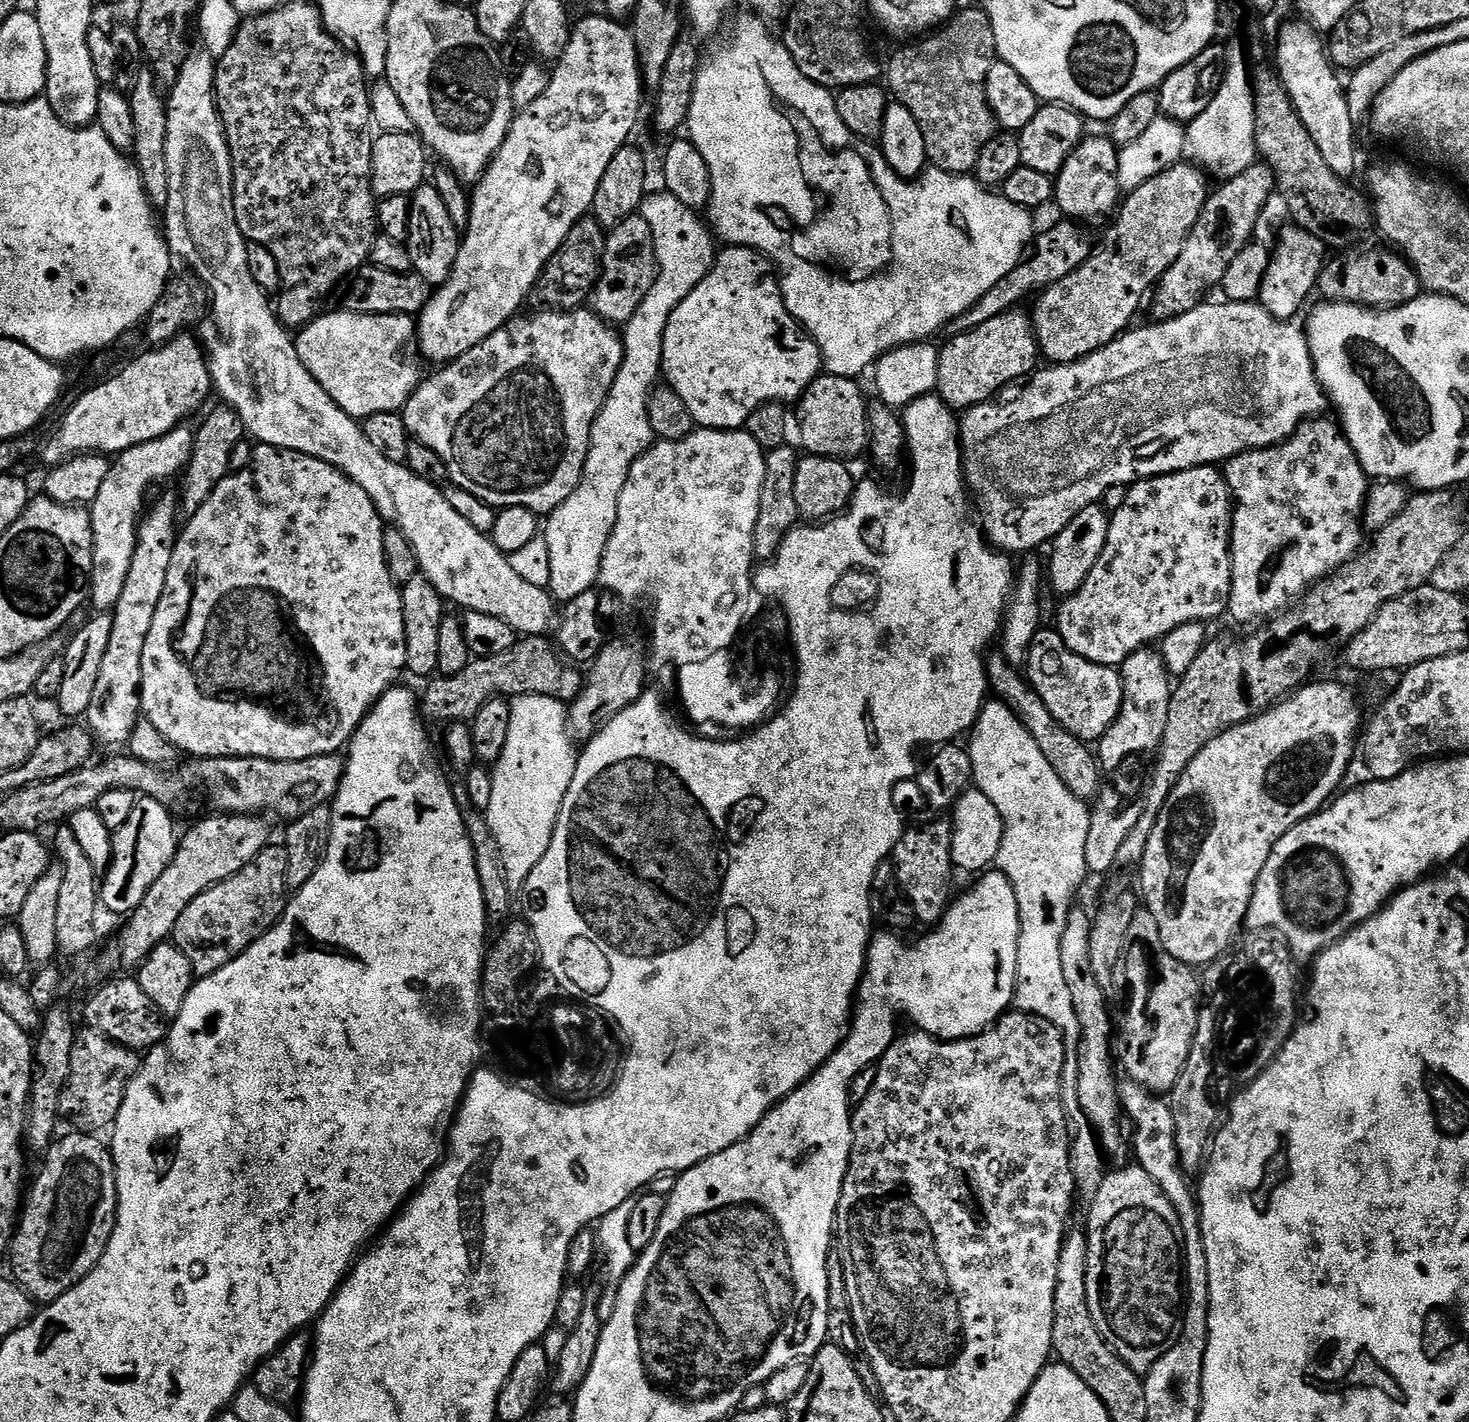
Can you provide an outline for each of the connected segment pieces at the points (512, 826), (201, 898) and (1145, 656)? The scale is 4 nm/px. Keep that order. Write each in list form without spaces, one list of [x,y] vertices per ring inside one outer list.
[[[518,696],[511,701],[511,705],[509,736],[492,772],[492,793],[486,819],[492,836],[497,839],[498,850],[501,851],[508,885],[512,890],[520,890],[530,878],[534,866],[542,862],[550,846],[566,790],[570,790],[570,782],[574,778],[578,748],[575,748],[577,745],[570,731],[570,712],[565,701],[549,696]]]
[[[269,846],[250,862],[234,878],[218,882],[210,890],[198,894],[190,906],[178,918],[174,943],[190,958],[193,973],[203,978],[237,960],[256,940],[261,940],[284,915],[290,899],[288,882],[287,847]]]
[[[1148,646],[1130,654],[1130,658],[1126,658],[1119,665],[1118,671],[1124,680],[1124,701],[1118,718],[1098,742],[1098,759],[1105,773],[1120,770],[1115,768],[1122,767],[1131,756],[1140,756],[1143,752],[1155,753],[1164,743],[1166,717],[1170,715],[1174,687],[1168,667],[1164,665],[1159,651]]]

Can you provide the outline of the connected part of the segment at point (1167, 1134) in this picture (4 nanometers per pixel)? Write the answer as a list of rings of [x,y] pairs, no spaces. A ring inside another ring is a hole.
[[[1126,1082],[1120,1084],[1120,1102],[1123,1111],[1132,1119],[1132,1128],[1136,1133],[1131,1133],[1130,1140],[1134,1145],[1134,1160],[1141,1168],[1146,1170],[1146,1174],[1150,1174],[1150,1178],[1154,1178],[1154,1182],[1164,1191],[1166,1198],[1170,1198],[1170,1202],[1177,1208],[1188,1208],[1188,1212],[1192,1212],[1192,1220],[1200,1220],[1200,1206],[1198,1203],[1197,1193],[1188,1185],[1190,1180],[1189,1173],[1185,1172],[1180,1164],[1178,1146],[1176,1145],[1175,1120],[1172,1113],[1172,1107],[1167,1099],[1161,1098],[1155,1091],[1149,1090],[1145,1085],[1135,1082]]]

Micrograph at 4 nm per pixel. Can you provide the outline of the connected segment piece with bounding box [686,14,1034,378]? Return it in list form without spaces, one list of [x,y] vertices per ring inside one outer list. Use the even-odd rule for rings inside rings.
[[[755,14],[740,16],[732,28],[732,37],[703,61],[698,82],[694,86],[694,102],[690,102],[690,114],[686,125],[687,139],[706,158],[706,166],[712,179],[712,197],[706,209],[707,219],[713,233],[725,245],[738,248],[755,248],[768,257],[782,277],[784,301],[790,314],[810,333],[820,348],[822,364],[831,375],[860,378],[864,371],[871,369],[876,361],[892,348],[903,344],[927,341],[935,332],[939,333],[954,318],[961,316],[1002,278],[1006,278],[1025,259],[1026,249],[1033,243],[1033,213],[1027,208],[1010,202],[1003,194],[994,193],[979,180],[968,174],[943,172],[935,166],[929,167],[919,178],[908,179],[900,176],[886,162],[883,151],[875,143],[853,136],[851,130],[842,122],[833,93],[815,84],[794,62],[783,39],[772,37],[761,17]]]

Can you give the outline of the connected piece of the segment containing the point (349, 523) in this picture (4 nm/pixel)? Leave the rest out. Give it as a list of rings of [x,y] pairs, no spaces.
[[[257,443],[255,445],[252,462],[248,468],[233,471],[225,480],[218,482],[214,494],[206,498],[202,510],[187,517],[182,531],[177,535],[174,554],[170,558],[170,570],[166,574],[166,586],[162,590],[162,598],[158,598],[158,610],[154,610],[154,622],[150,622],[150,634],[146,634],[146,646],[142,650],[142,682],[140,683],[140,706],[143,715],[164,737],[173,744],[173,747],[183,752],[190,752],[194,758],[219,758],[221,756],[253,756],[254,758],[270,758],[271,760],[301,760],[314,758],[330,752],[340,752],[351,741],[356,728],[363,722],[364,717],[372,711],[373,704],[380,699],[380,695],[387,688],[393,687],[396,680],[408,666],[406,658],[406,622],[404,621],[404,594],[401,585],[392,579],[392,571],[388,568],[388,556],[384,553],[385,517],[377,508],[375,501],[368,495],[362,486],[358,486],[349,476],[345,476],[340,469],[319,460],[314,456],[307,456],[302,452],[295,452],[289,448],[275,448],[269,444]]]

